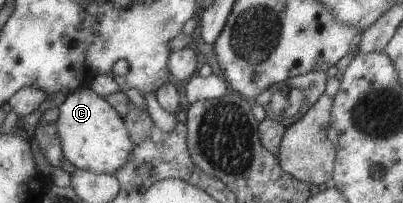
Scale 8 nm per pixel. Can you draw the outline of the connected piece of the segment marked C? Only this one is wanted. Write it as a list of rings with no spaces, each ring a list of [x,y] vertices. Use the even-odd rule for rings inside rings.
[[[83,86],[68,93],[57,108],[59,114],[55,126],[61,150],[75,169],[113,175],[125,164],[133,150],[133,142],[122,117],[106,100],[93,94],[88,86]]]

